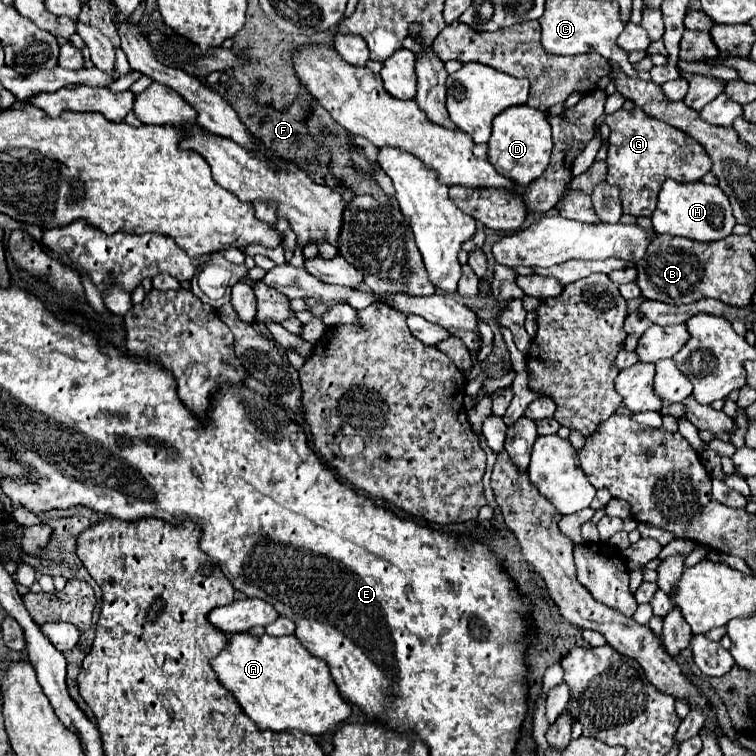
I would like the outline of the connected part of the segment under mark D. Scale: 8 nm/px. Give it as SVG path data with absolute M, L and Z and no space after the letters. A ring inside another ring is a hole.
M511 106L509 110L503 110L501 116L493 120L493 134L489 138L489 150L487 160L493 164L493 168L513 180L517 186L529 186L535 182L551 160L553 140L551 140L551 126L543 112L533 110L531 106Z

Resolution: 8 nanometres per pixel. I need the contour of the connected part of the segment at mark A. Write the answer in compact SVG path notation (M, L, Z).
M235 632L209 664L221 686L235 696L241 710L261 730L295 728L317 736L339 726L351 714L351 706L339 694L325 660L309 654L295 634L251 636L249 632Z

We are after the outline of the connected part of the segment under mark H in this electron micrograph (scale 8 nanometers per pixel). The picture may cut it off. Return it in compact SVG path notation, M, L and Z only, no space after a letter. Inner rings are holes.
M665 182L659 190L659 202L651 216L653 228L657 234L681 236L697 242L715 242L731 236L733 226L737 224L731 214L731 204L725 192L719 186L707 186L703 182L679 184L679 182Z

